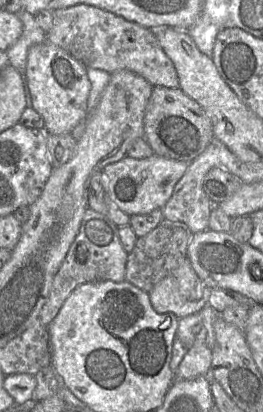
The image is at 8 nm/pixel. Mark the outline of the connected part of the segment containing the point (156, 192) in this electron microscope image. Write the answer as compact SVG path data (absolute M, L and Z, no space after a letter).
M156 154L148 158L125 157L102 169L108 177L108 198L118 209L132 215L148 214L161 209L171 198L174 187L182 178L190 163L168 159Z

